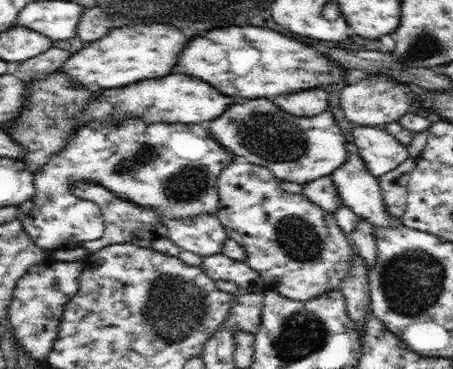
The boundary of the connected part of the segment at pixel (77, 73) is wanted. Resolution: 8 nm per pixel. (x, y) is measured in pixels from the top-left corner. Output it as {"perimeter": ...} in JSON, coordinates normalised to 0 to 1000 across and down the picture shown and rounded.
{"perimeter":[[[300,65],[252,76],[238,98],[199,114],[135,179],[132,192],[143,195],[166,225],[210,244],[252,244],[318,217],[318,211],[358,211],[384,190],[402,130],[415,119],[419,98],[411,103],[402,81],[371,70],[371,65]]]}

